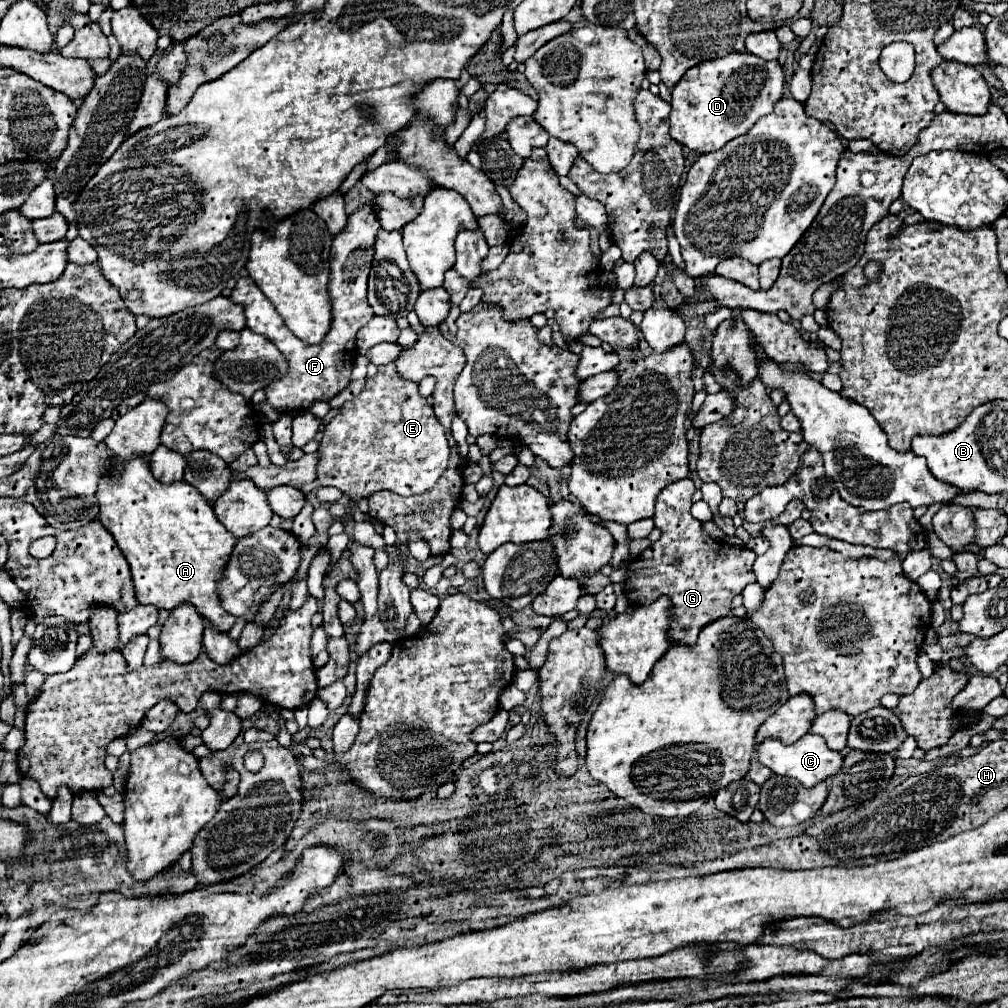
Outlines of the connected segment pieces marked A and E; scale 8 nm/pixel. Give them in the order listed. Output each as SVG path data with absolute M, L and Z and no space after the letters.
M131 459L131 461L121 461L117 467L107 473L107 477L101 479L99 491L97 491L97 501L99 501L99 519L107 527L107 531L115 537L119 549L123 551L125 559L131 565L133 573L133 583L135 583L135 597L143 605L155 605L157 609L167 609L173 611L175 607L189 603L197 609L197 613L215 625L217 631L227 633L235 617L227 613L221 607L219 593L217 593L217 581L221 579L221 573L233 553L233 547L237 543L234 537L217 521L213 507L207 503L207 499L193 489L193 485L179 481L173 485L163 485L155 481L155 477L149 471L147 459Z
M395 361L377 367L373 379L365 379L363 391L351 401L343 403L339 413L325 427L319 451L321 461L317 469L317 481L321 485L337 487L351 501L359 501L377 491L393 491L397 495L419 495L431 489L433 483L447 469L449 443L443 425L437 421L433 407L419 395L419 383L403 379L397 373Z

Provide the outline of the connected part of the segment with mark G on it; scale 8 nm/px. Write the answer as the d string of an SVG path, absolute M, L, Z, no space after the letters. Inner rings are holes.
M681 479L659 493L653 521L661 529L661 537L629 563L623 585L631 605L651 605L661 595L667 595L671 601L669 641L689 647L695 645L697 635L705 625L729 615L731 599L739 595L745 585L755 581L753 563L757 559L751 549L731 547L703 535L701 523L693 519L689 511L693 491L693 481ZM689 542L695 543L689 547ZM677 559L679 565L673 565Z

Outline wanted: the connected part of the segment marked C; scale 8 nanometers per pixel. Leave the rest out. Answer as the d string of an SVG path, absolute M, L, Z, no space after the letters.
M807 733L803 735L799 741L795 741L793 745L781 745L781 741L763 741L761 745L757 745L757 759L759 763L763 763L765 767L769 767L773 773L777 775L785 775L785 777L793 777L797 779L803 787L813 787L821 781L825 781L827 777L833 777L841 771L845 753L843 751L831 751L825 743L823 737Z

